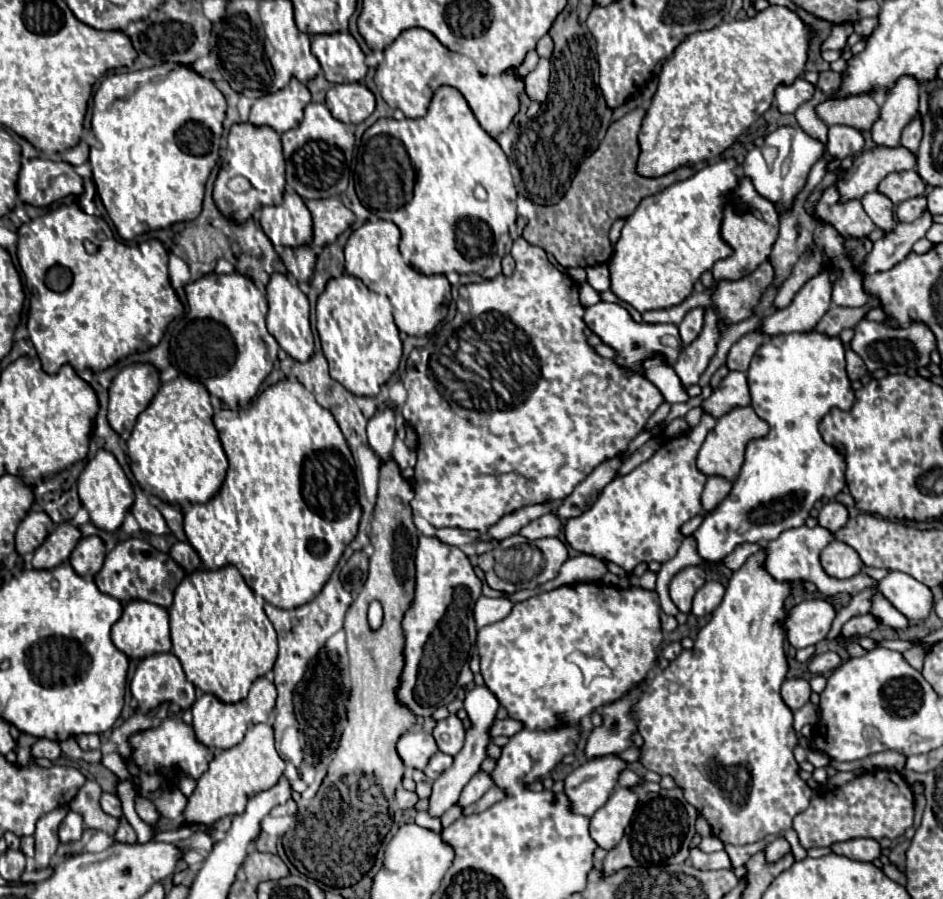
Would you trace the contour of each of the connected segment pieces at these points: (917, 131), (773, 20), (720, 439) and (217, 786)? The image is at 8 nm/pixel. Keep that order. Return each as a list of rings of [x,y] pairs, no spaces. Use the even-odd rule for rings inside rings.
[[[917,115],[917,117],[903,129],[901,145],[915,155],[917,149],[919,149],[919,143],[921,143],[921,135],[923,135],[923,127],[921,127],[921,119],[919,119],[919,115]]]
[[[775,5],[757,13],[755,19],[723,21],[711,31],[693,33],[675,49],[673,57],[667,59],[661,69],[657,91],[639,131],[641,153],[637,159],[637,175],[657,179],[679,167],[695,167],[699,163],[715,161],[771,107],[773,93],[779,85],[791,85],[801,77],[807,61],[807,43],[809,29],[797,13]]]
[[[735,407],[733,411],[729,411],[727,415],[717,419],[717,425],[707,433],[707,439],[699,451],[697,457],[697,467],[705,473],[705,475],[721,475],[727,479],[735,479],[741,465],[743,465],[743,455],[745,455],[745,447],[751,439],[757,437],[765,437],[769,433],[769,423],[763,421],[761,417],[757,417],[757,413],[753,413],[753,407]]]
[[[271,723],[251,725],[245,739],[213,757],[209,769],[197,781],[197,789],[187,801],[183,817],[187,823],[213,823],[225,815],[241,815],[245,805],[257,793],[277,785],[285,771],[285,761],[275,749],[275,733]]]

